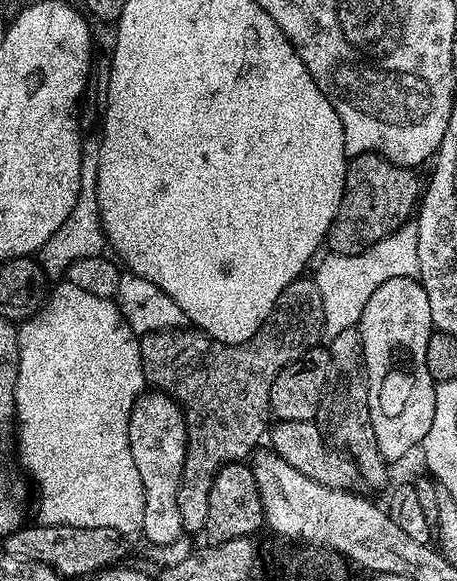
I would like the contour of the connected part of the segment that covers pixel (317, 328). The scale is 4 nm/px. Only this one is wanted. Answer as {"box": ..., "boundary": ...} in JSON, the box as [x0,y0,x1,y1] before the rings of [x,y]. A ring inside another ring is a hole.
{"box":[141,278,325,533],"boundary":[[[298,278],[292,280],[283,294],[275,302],[271,314],[263,326],[251,339],[242,344],[224,344],[212,340],[200,330],[185,326],[180,330],[165,328],[162,332],[148,332],[141,341],[141,365],[146,381],[153,380],[160,391],[170,395],[185,414],[185,426],[189,441],[185,444],[183,474],[179,482],[179,518],[183,518],[185,532],[204,533],[207,522],[207,506],[211,506],[211,486],[217,477],[217,471],[228,464],[244,461],[262,443],[271,424],[271,386],[282,368],[292,360],[304,356],[310,348],[322,343],[325,330],[323,318],[323,298],[319,298],[319,286],[316,279]]]}

